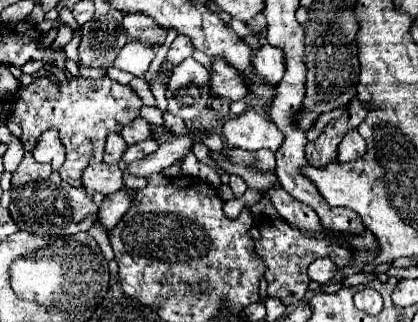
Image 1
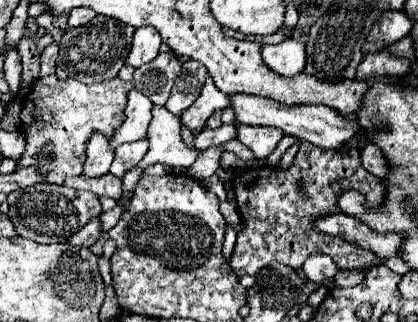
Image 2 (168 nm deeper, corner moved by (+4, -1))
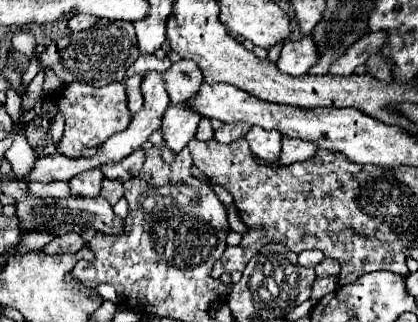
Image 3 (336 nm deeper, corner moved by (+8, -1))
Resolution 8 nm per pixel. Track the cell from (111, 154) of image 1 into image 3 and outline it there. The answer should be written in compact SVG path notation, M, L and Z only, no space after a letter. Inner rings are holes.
M100 167L88 169L78 173L76 177L70 179L70 195L84 195L84 197L98 197L100 193L100 183L102 183L104 175L100 171Z

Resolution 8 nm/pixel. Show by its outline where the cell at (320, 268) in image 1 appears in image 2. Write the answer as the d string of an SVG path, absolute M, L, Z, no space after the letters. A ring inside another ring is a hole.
M310 255L304 265L302 265L302 271L304 275L314 281L314 283L322 283L326 279L332 279L338 269L336 269L336 263L328 257L328 255Z

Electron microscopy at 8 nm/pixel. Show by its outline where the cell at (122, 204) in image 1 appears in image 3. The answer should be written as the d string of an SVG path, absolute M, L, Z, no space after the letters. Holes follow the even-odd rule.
M74 233L74 235L64 235L64 237L56 237L52 243L48 243L42 251L48 255L56 255L56 253L78 253L84 247L84 239L82 233Z

